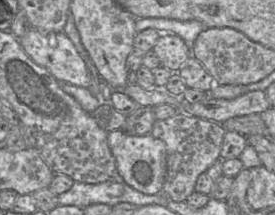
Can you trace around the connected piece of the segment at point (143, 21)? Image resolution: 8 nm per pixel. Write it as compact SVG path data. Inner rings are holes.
M139 18L135 21L136 33L141 32L147 28L154 28L156 30L169 30L181 37L187 47L192 50L197 36L203 32L206 26L196 20L179 21L168 18Z

